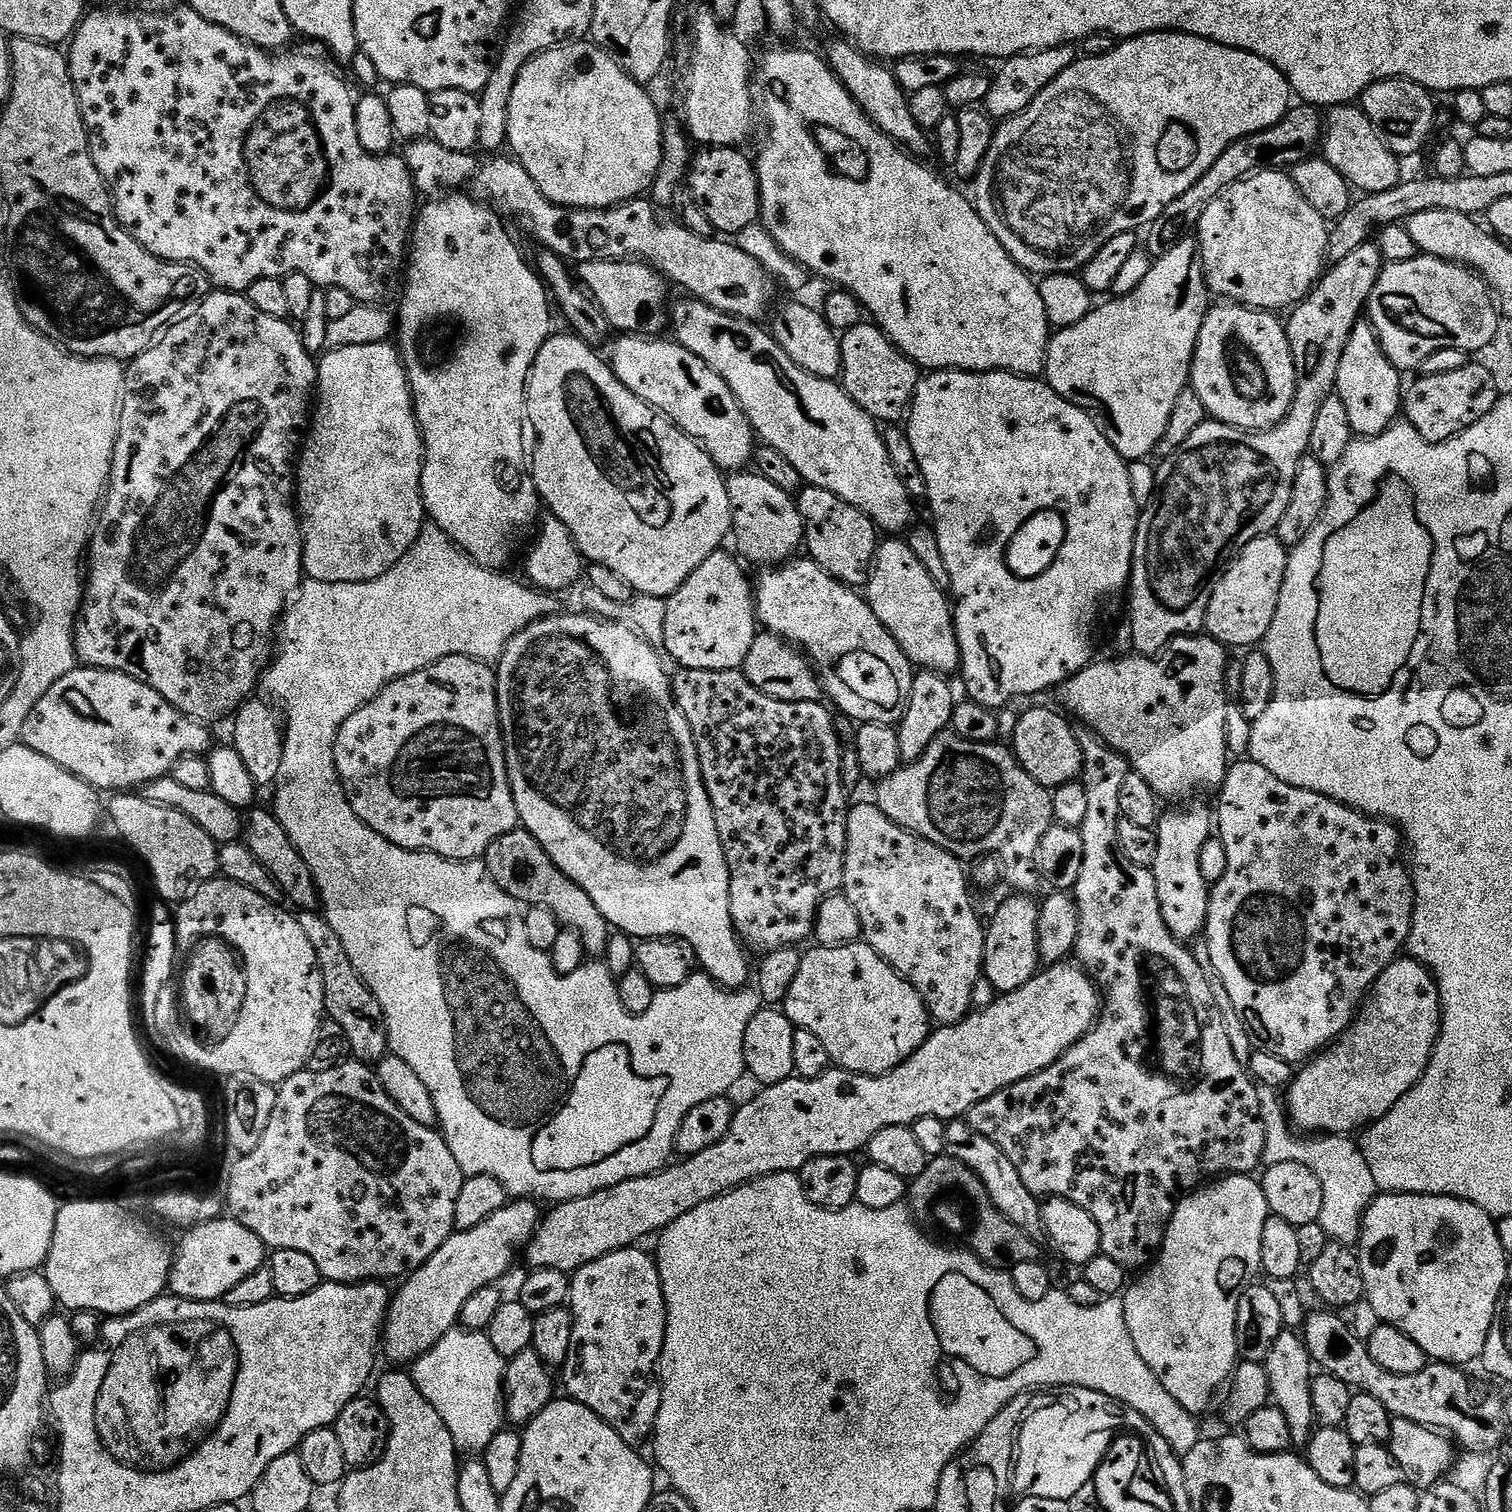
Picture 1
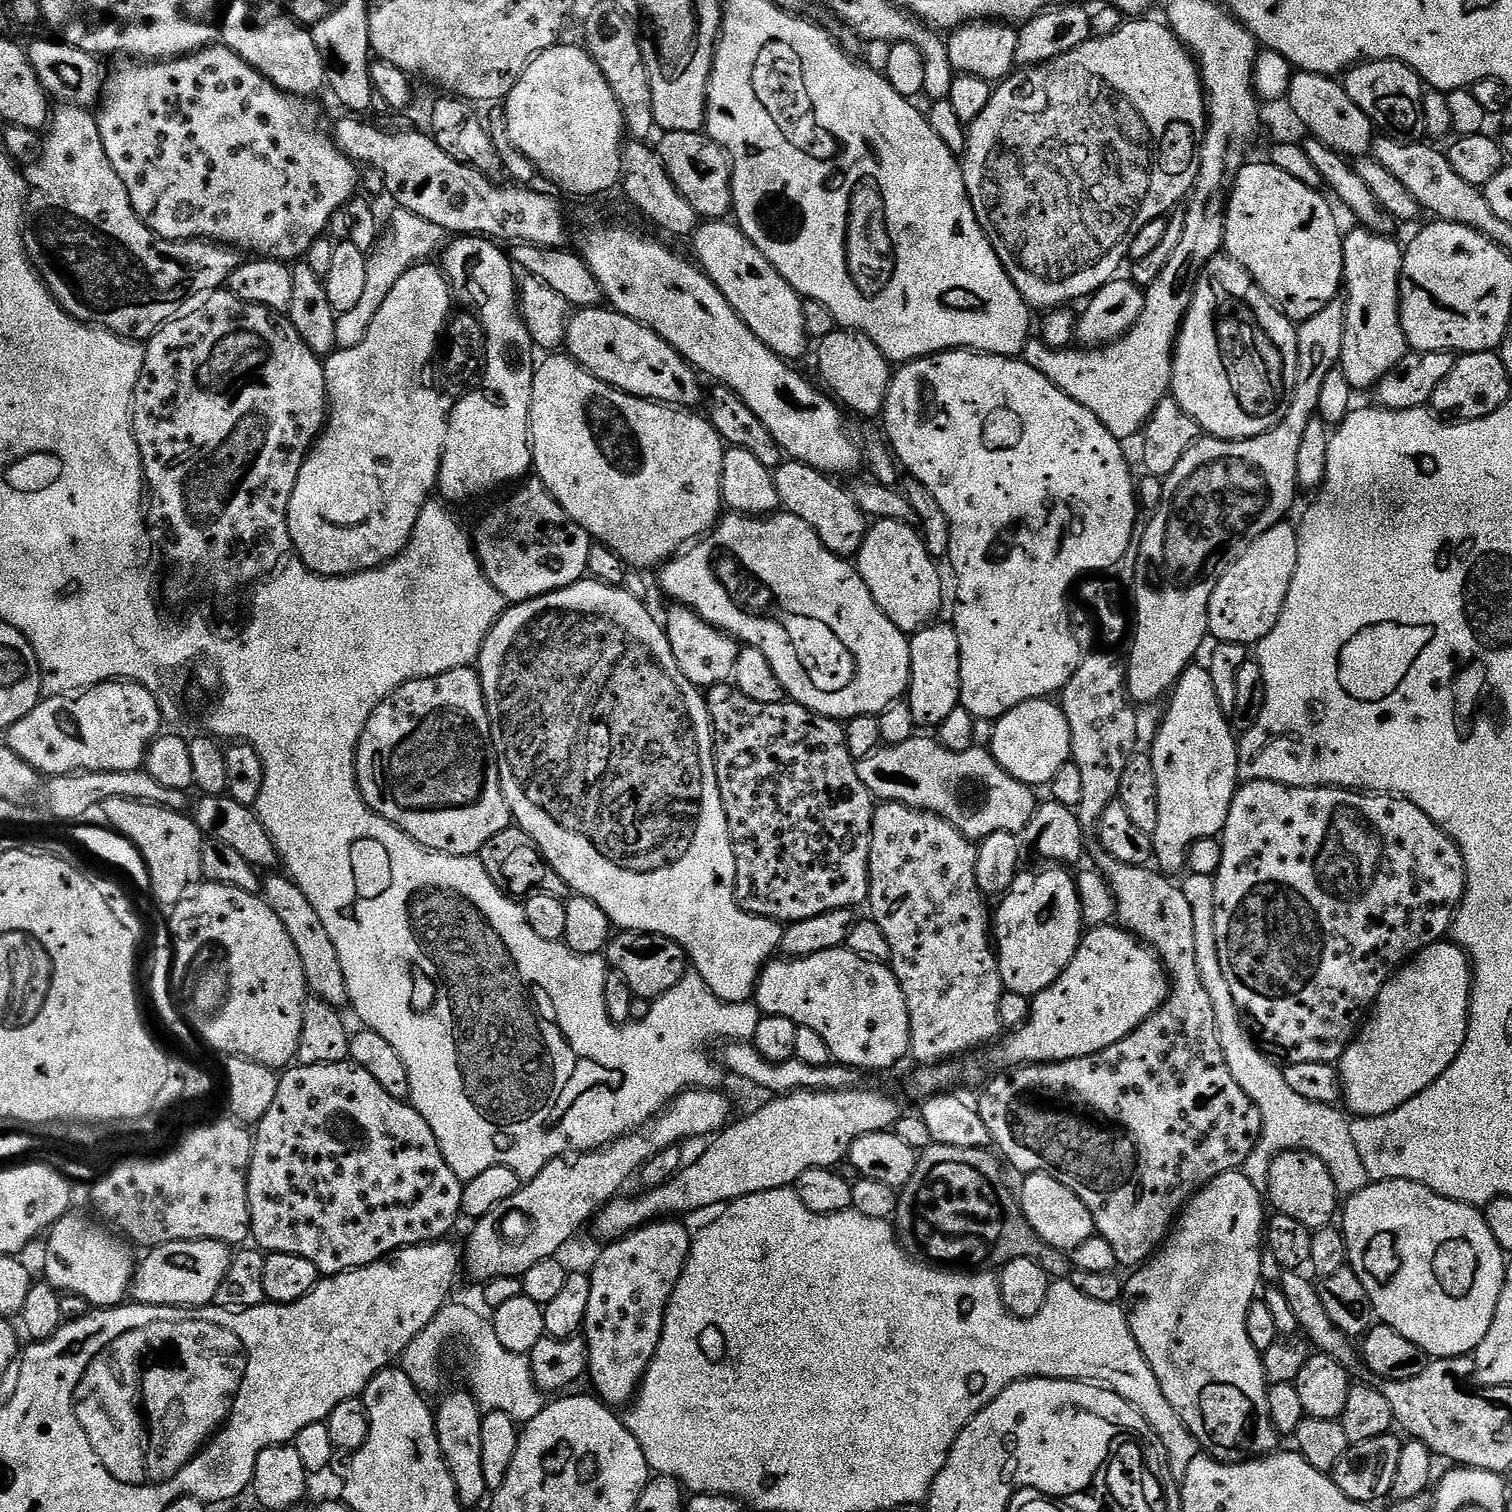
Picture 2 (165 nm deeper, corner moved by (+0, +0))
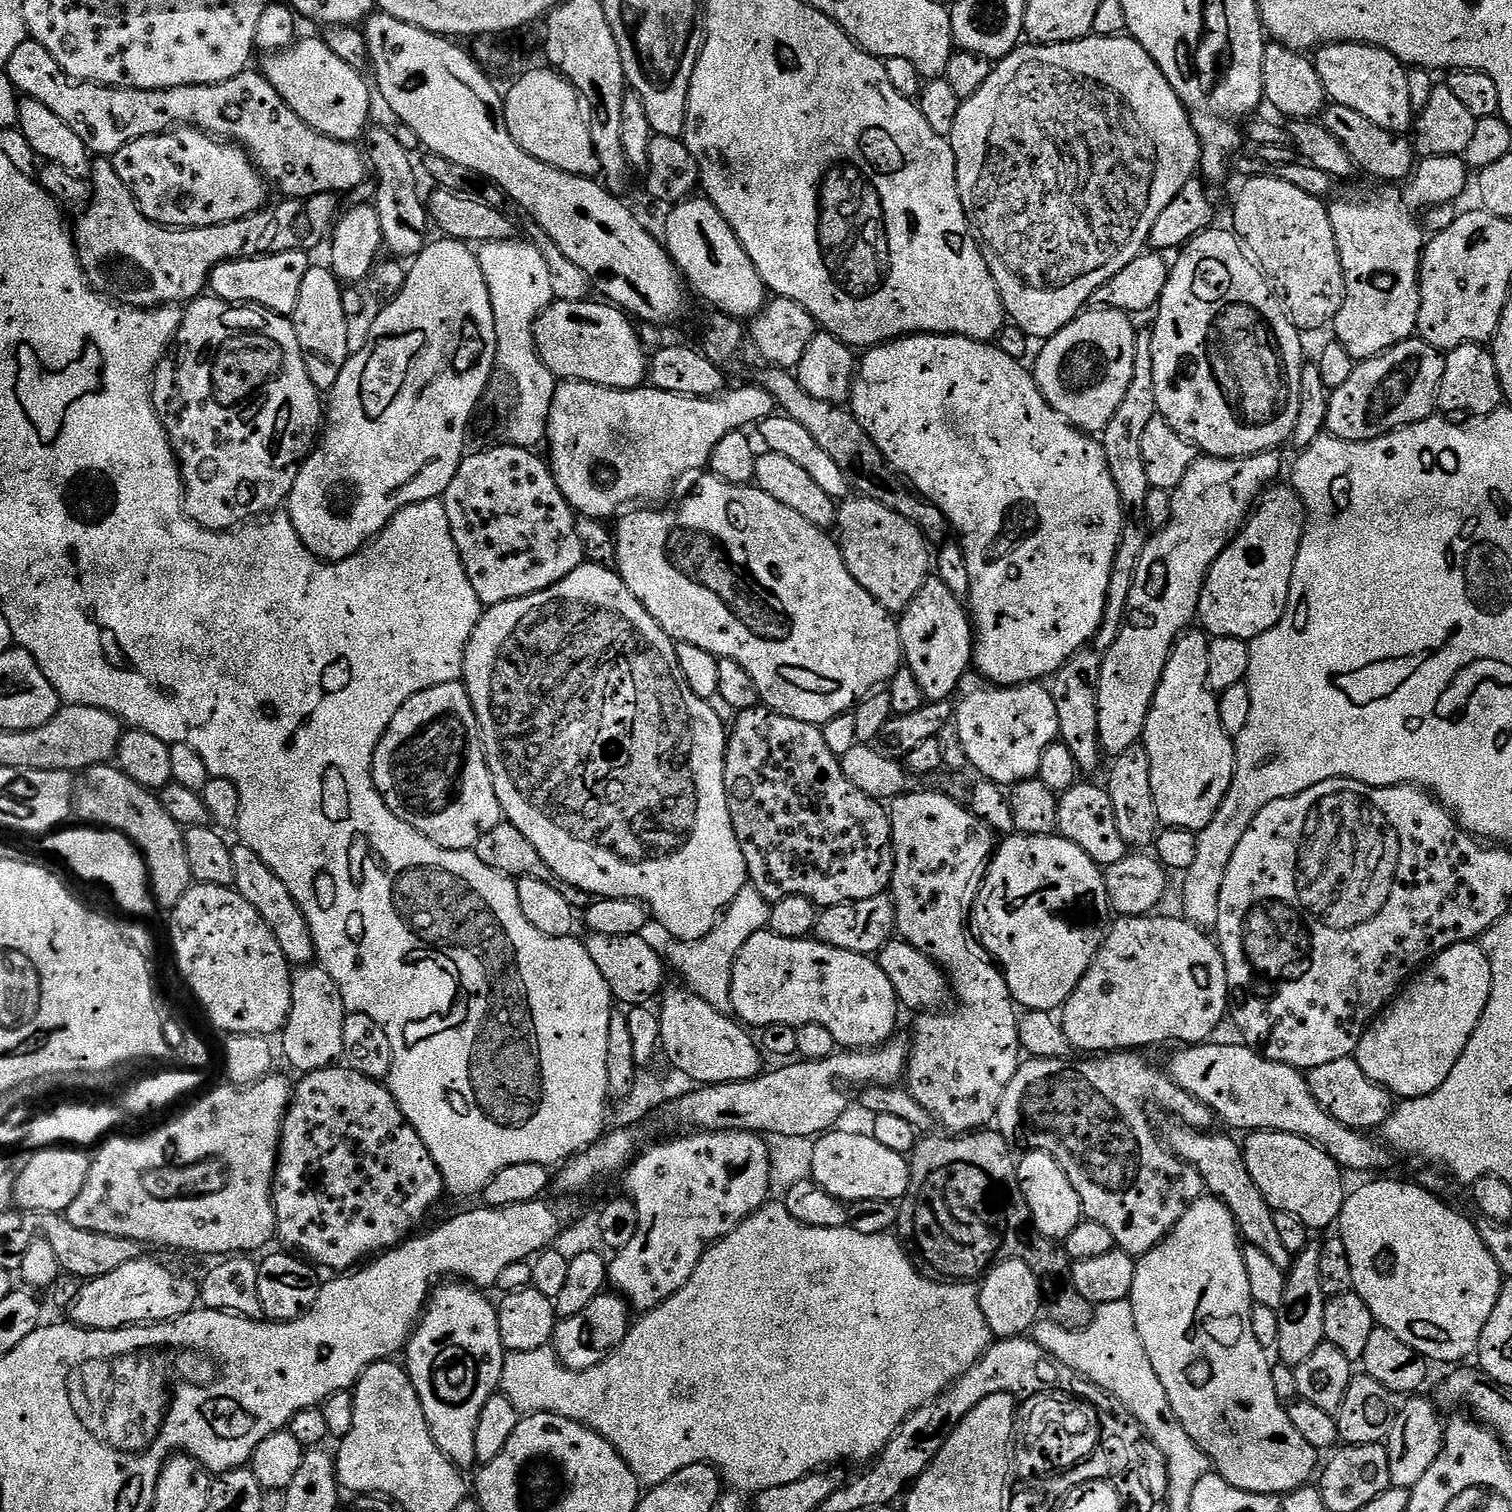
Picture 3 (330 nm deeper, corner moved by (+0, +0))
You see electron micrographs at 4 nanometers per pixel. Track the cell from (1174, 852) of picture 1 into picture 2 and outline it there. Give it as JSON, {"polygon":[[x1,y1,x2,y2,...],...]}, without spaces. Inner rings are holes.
{"polygon":[[1189,666,1177,680,1167,701,1169,704,1164,712,1164,721,1156,732,1156,741,1152,748,1150,747,1154,774,1158,774,1158,830,1151,833,1152,850,1155,863,1168,874,1185,867,1188,848,1195,840,1219,837,1223,833,1240,780,1237,733,1233,732,1229,717,1222,710,1222,706,1218,706,1218,694,1214,690,1207,667,1196,667]]}

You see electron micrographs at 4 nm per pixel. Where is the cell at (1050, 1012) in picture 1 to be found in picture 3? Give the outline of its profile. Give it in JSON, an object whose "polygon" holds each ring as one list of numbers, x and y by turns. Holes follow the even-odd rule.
{"polygon":[[1149,914,1146,916,1121,916,1108,929,1108,936,1104,944,1098,950,1090,970,1078,982,1074,994,1066,1001,1062,1009,1062,1023,1064,1033,1069,1045,1076,1048,1080,1054,1111,1054,1121,1050,1148,1050,1151,1044,1164,1044,1167,1040,1181,1040,1179,1043,1184,1046,1202,1044,1213,1039,1216,1027,1223,1022,1224,1016,1230,1012,1230,991,1228,989,1228,975,1226,974,1226,962,1220,953,1219,943,1205,929,1192,924,1187,918,1176,916,1160,916,1161,914]]}

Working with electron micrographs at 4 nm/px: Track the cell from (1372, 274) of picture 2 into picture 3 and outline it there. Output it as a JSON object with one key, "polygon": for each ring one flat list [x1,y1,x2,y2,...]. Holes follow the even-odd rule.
{"polygon":[[1425,156,1417,163,1414,175,1403,187,1380,186,1377,192,1356,192,1352,200,1333,199,1333,204,1327,205,1346,282,1342,310,1338,310,1334,321,1335,339,1344,347,1346,354,1352,356,1353,361,1381,356,1396,344,1413,339,1420,317,1420,257,1424,255,1426,243,1426,233,1418,216,1416,220,1416,211,1419,208,1427,210,1433,204,1459,201,1468,184,1468,175,1470,169,1460,156]]}

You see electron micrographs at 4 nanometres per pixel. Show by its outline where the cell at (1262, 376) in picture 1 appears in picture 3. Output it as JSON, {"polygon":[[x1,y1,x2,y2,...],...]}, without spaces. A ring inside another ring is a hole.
{"polygon":[[1213,226,1195,236,1184,245,1180,256,1171,265,1166,290,1162,290,1162,298,1155,309,1156,325,1152,328,1152,373,1154,374,1154,398,1156,410,1164,417,1169,426,1179,436,1191,440,1201,453,1210,456,1223,456,1225,458,1239,458,1253,456,1259,452,1270,452,1279,449,1279,444,1288,444,1292,439,1292,431,1298,422,1298,402,1300,401,1300,387,1302,386,1302,370,1306,363,1304,357,1304,344,1299,328,1292,325,1284,305,1278,299,1273,285,1267,276,1260,271,1254,263,1253,257,1246,251,1243,243,1238,239,1235,231,1223,232,1219,226]]}

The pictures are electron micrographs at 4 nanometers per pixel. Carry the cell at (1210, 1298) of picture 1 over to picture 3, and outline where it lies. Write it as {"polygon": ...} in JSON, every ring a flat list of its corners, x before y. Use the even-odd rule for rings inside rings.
{"polygon":[[1205,1194,1193,1202,1186,1210,1186,1214,1182,1214,1182,1218,1178,1218,1175,1226,1168,1231,1164,1241,1136,1260,1136,1273,1134,1274,1130,1303,1134,1310,1134,1326,1138,1326,1138,1338,1142,1338,1142,1346,1146,1346,1150,1366,1154,1366,1154,1374,1158,1374,1158,1379,1166,1389,1166,1398,1170,1398,1170,1406,1174,1406,1174,1414,1178,1414,1178,1422,1182,1422,1186,1434,1190,1434,1190,1438,1194,1438,1197,1446,1208,1455,1211,1467,1221,1478,1230,1482,1230,1486,1234,1486,1238,1490,1280,1496,1283,1492,1293,1492,1305,1487,1311,1481,1308,1479,1312,1475,1312,1479,1317,1475,1317,1449,1312,1448,1310,1442,1306,1442,1306,1438,1302,1438,1302,1434,1298,1434,1294,1422,1290,1422,1287,1407,1278,1398,1278,1394,1274,1394,1273,1361,1268,1360,1269,1353,1260,1345,1258,1338,1254,1338,1254,1326,1250,1326,1250,1314,1254,1303,1250,1294,1250,1278,1246,1274,1240,1230,1234,1214,1228,1207,1211,1194]]}

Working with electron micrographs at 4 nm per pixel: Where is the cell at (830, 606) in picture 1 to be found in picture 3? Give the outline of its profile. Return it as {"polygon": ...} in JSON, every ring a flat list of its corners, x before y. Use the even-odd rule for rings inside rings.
{"polygon":[[704,475,699,477,701,480,697,482,696,489,677,508,664,508,661,512,628,510,615,521,617,522,616,528,614,524,615,571,619,572,625,586,634,594,634,598,642,602,644,609,660,623,664,633,672,637,673,641,683,641,685,644,698,646,720,660,738,662,738,666,742,666,742,670,746,670,746,674,754,678,754,686,758,690,760,704,763,707,770,708,786,718,794,718,798,722,817,726,825,726,836,716,851,713,869,693,887,685,892,675,902,667,900,629,893,613,887,612,853,578,840,552,839,543,833,537,831,540,825,529,806,522,806,518,802,518,798,510,782,506,778,498,770,498,770,494,766,494,760,488,746,484,728,484,714,475]]}

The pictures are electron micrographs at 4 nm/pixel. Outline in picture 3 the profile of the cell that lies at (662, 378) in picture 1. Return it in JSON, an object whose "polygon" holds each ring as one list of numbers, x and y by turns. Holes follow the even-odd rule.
{"polygon":[[591,299,566,302,555,301,536,319,536,352,542,362,561,381,585,380,587,384,600,384,604,388,638,388,645,383,650,363,649,353,640,340,633,321,621,309,608,302,591,304]]}

